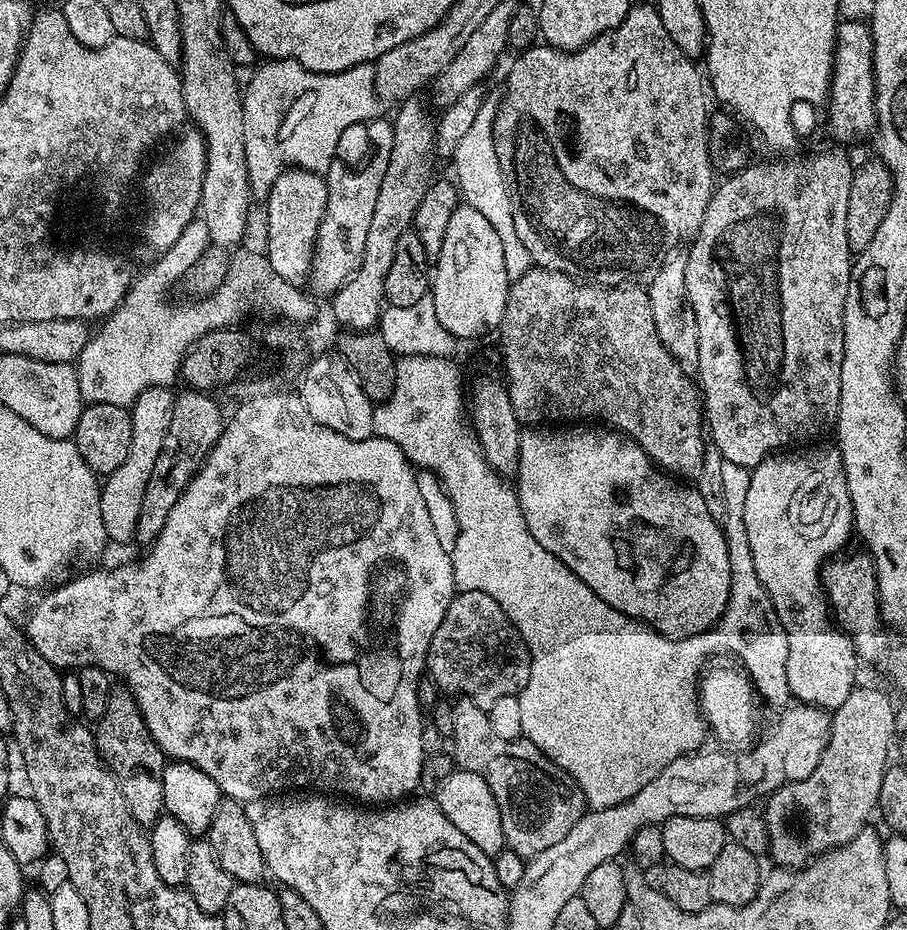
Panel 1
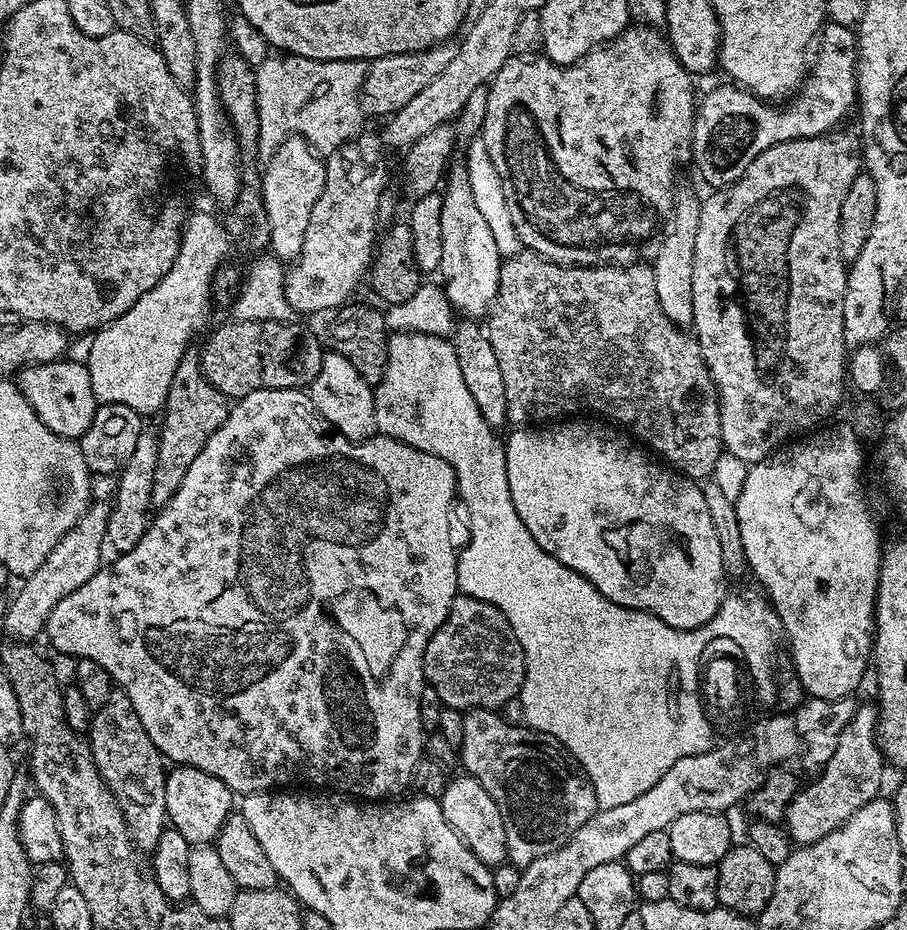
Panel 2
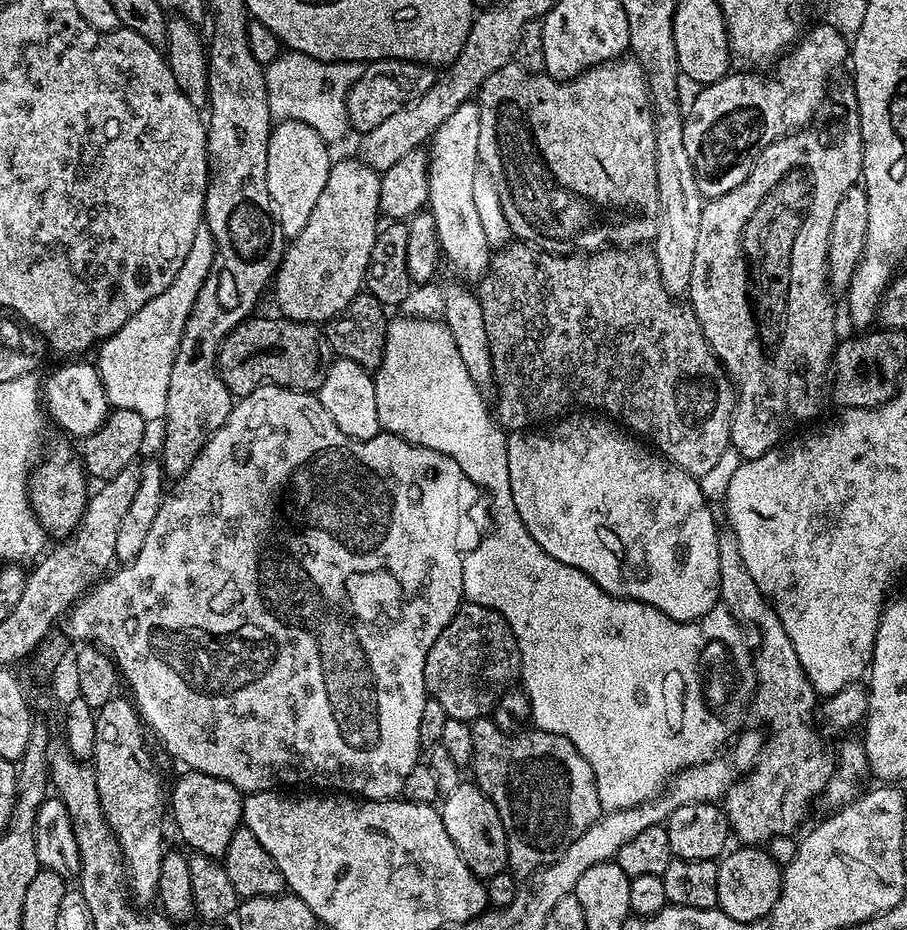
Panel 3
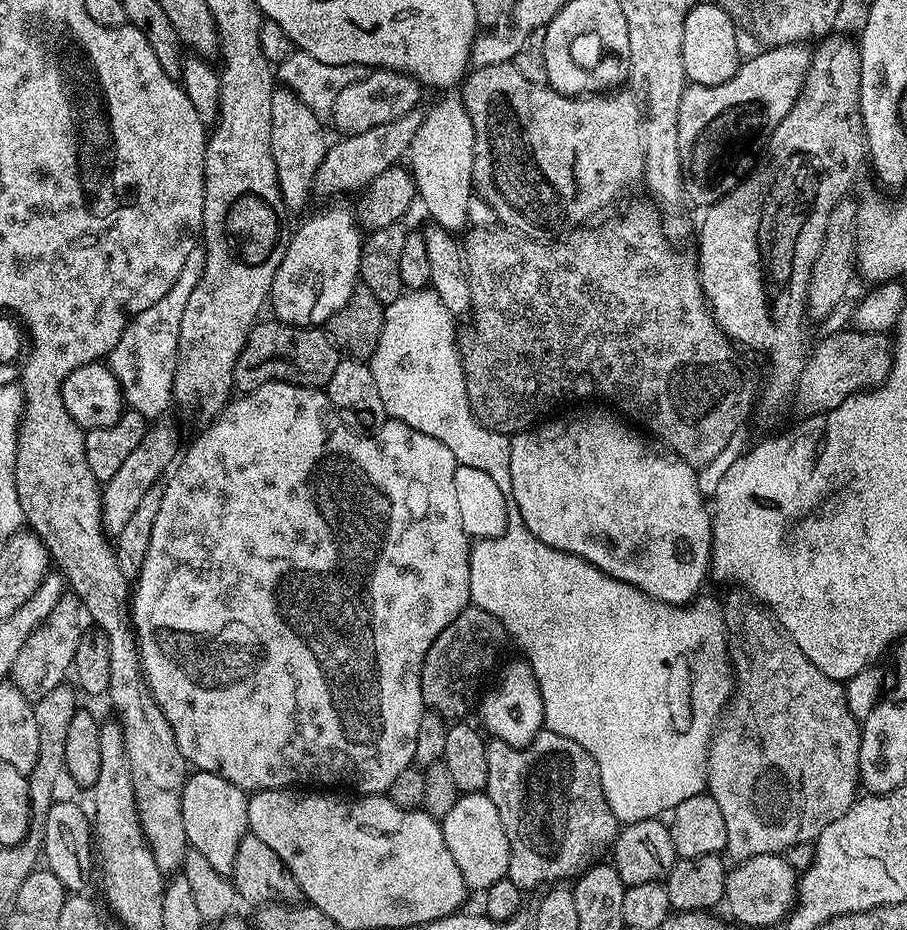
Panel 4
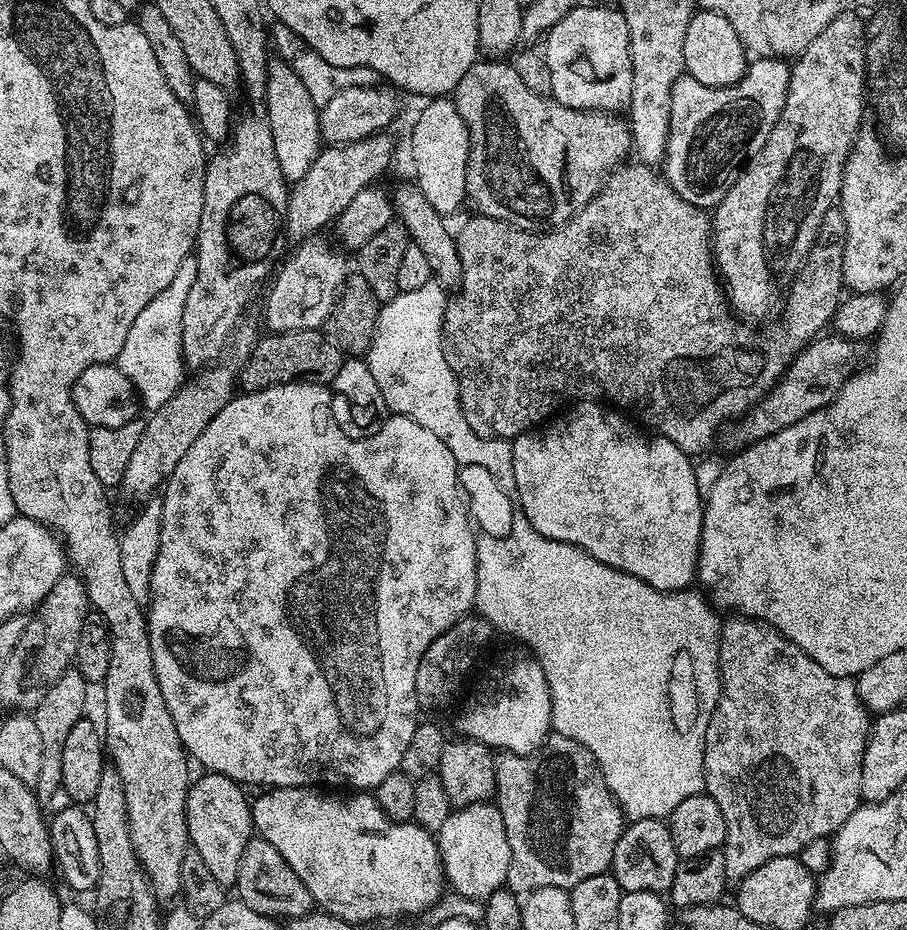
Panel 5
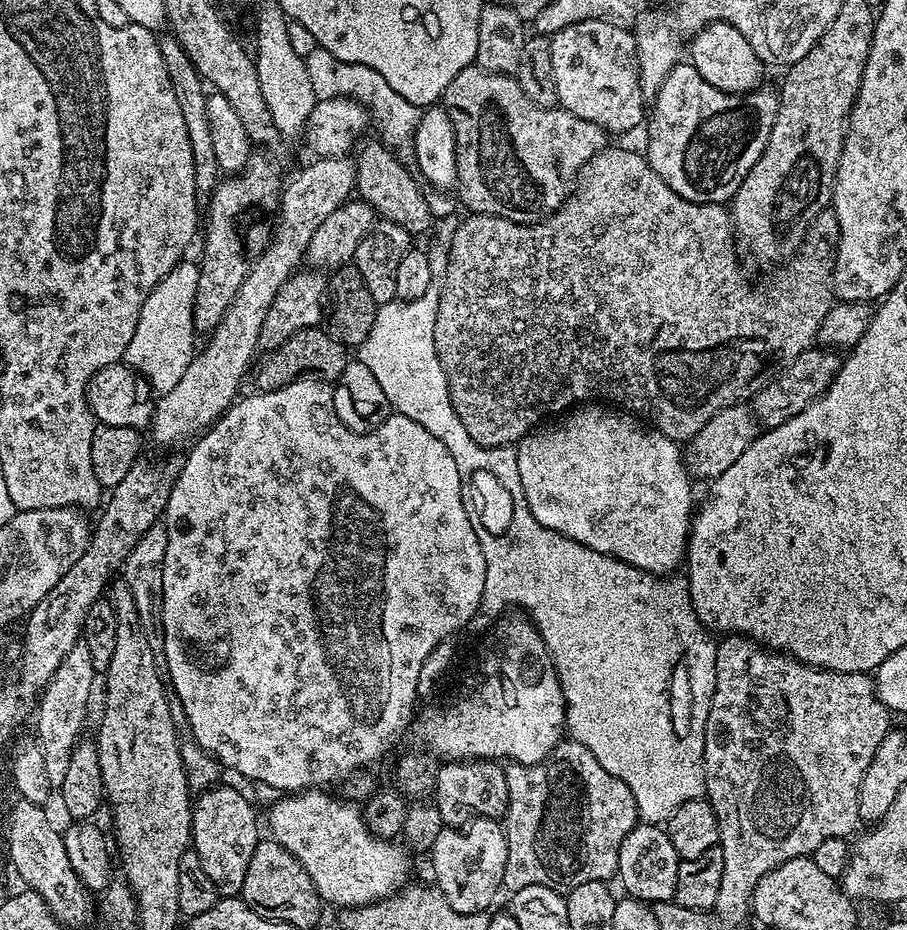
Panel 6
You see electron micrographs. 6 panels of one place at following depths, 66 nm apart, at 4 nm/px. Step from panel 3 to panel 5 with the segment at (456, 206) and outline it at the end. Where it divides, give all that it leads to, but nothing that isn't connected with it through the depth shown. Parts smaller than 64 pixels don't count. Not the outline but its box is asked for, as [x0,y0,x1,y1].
[412,96,470,214]

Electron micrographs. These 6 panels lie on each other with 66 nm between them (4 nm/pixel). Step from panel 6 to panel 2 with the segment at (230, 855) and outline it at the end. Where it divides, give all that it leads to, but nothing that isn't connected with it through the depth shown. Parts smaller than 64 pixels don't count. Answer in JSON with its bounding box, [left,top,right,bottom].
[164,766,234,846]

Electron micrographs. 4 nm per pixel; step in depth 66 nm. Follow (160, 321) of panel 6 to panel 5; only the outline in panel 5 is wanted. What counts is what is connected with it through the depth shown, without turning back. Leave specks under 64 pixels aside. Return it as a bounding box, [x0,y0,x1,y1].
[115,258,196,410]

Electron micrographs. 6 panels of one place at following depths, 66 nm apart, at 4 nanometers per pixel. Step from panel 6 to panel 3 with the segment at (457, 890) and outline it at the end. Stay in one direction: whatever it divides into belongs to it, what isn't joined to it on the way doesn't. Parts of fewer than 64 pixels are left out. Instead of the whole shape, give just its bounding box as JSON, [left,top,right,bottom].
[439,782,508,878]

